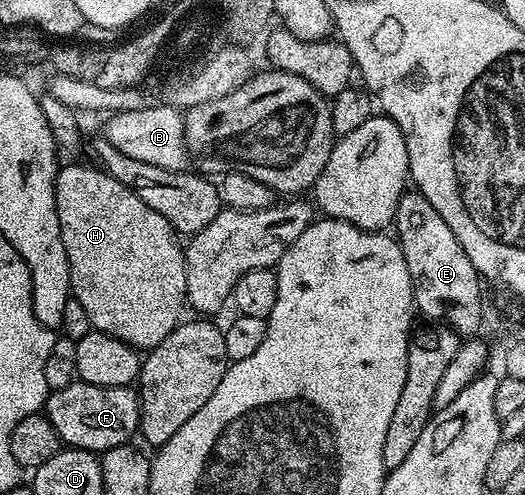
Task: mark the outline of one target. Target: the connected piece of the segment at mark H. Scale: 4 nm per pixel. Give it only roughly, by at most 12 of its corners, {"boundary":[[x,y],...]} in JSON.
{"boundary":[[95,164],[56,175],[72,297],[137,351],[185,316],[172,224]]}

